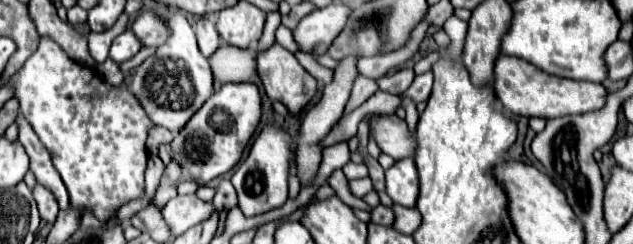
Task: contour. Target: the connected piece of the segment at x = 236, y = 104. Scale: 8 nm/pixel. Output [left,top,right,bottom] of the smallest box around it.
[171,82,261,184]

